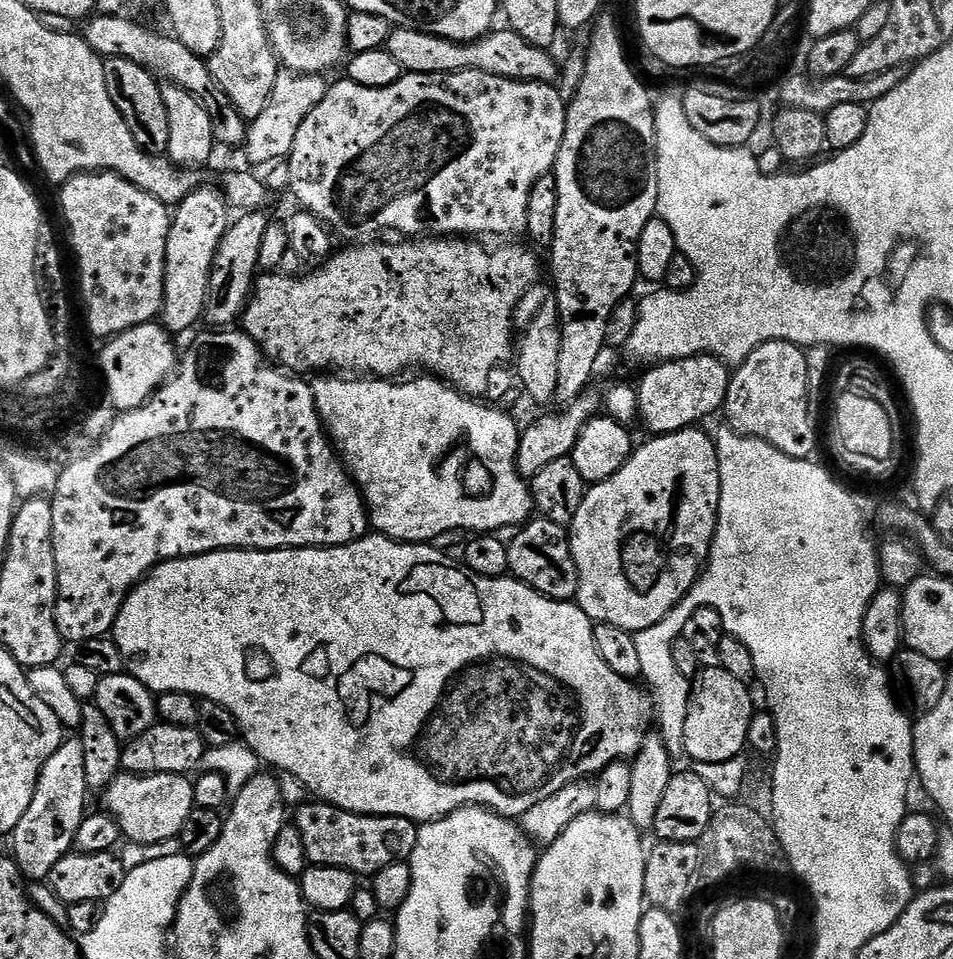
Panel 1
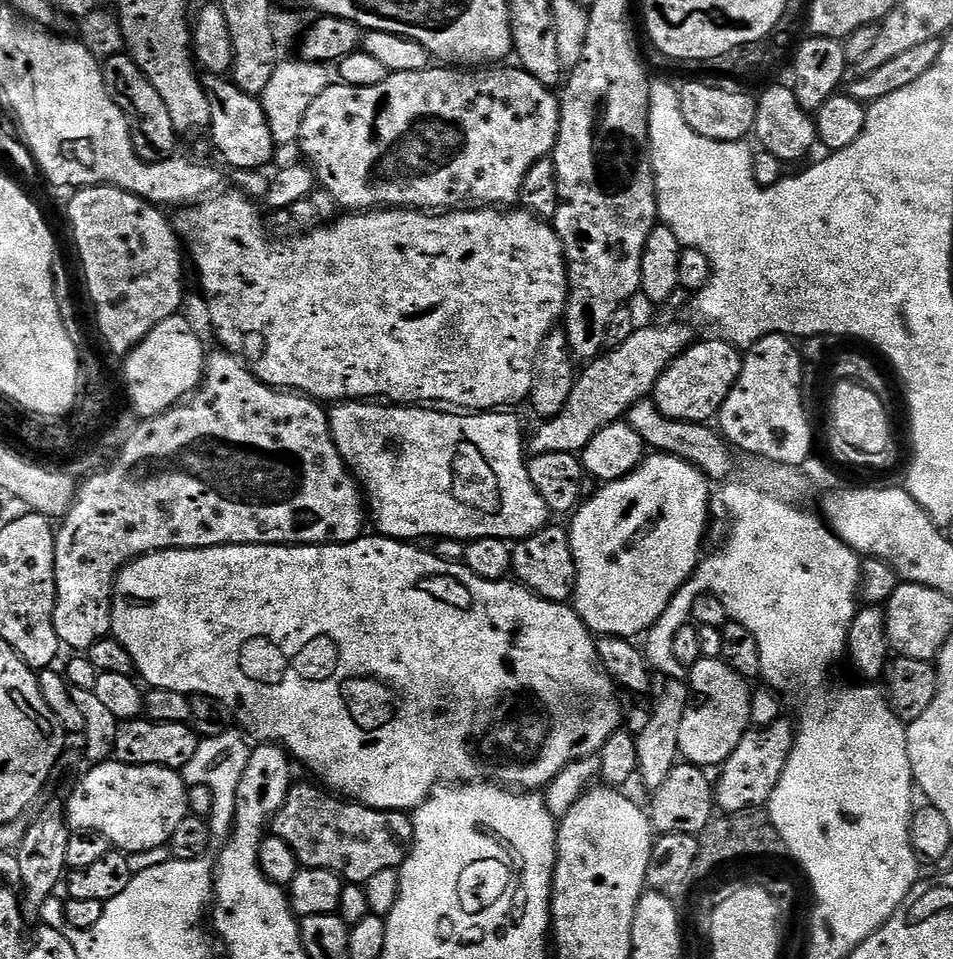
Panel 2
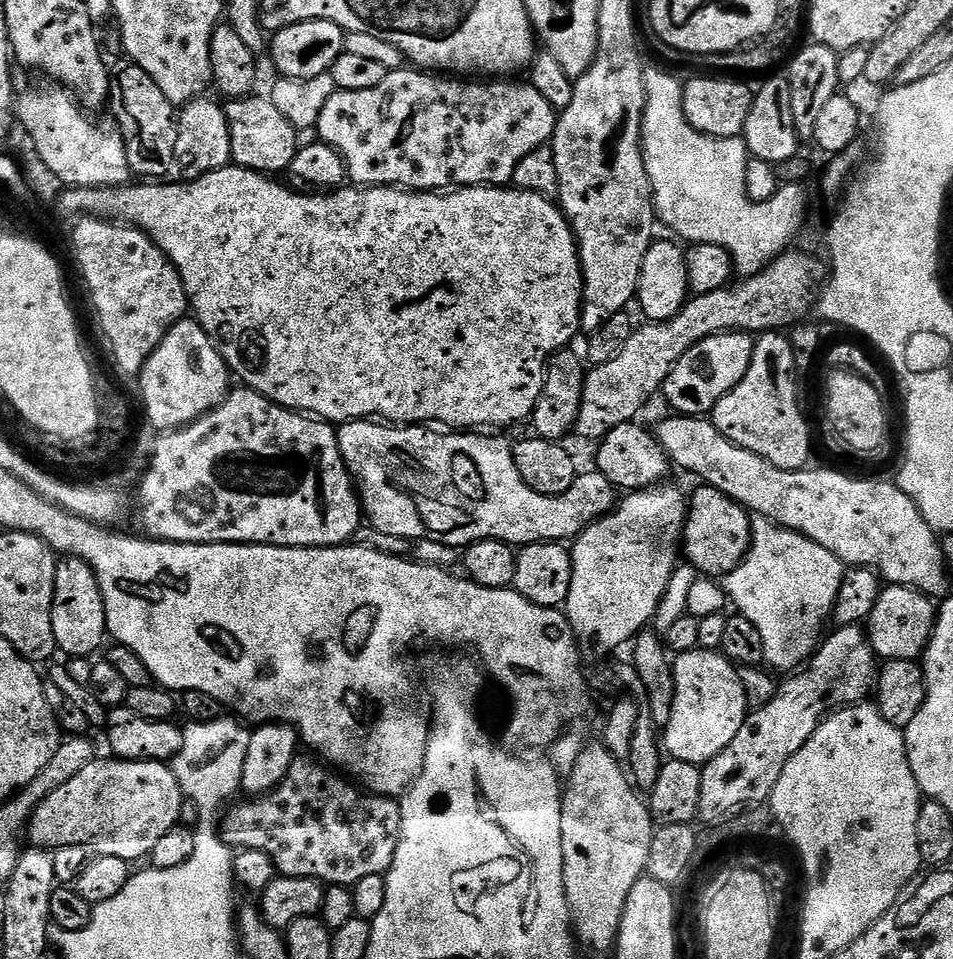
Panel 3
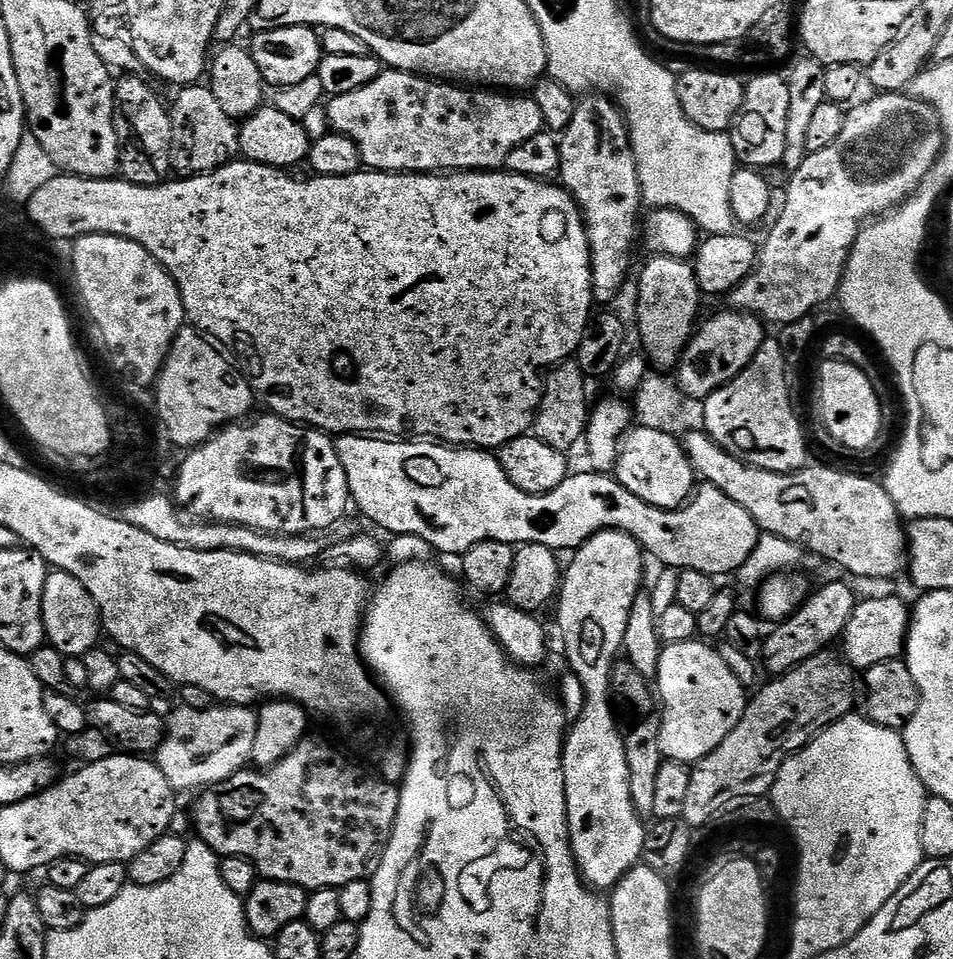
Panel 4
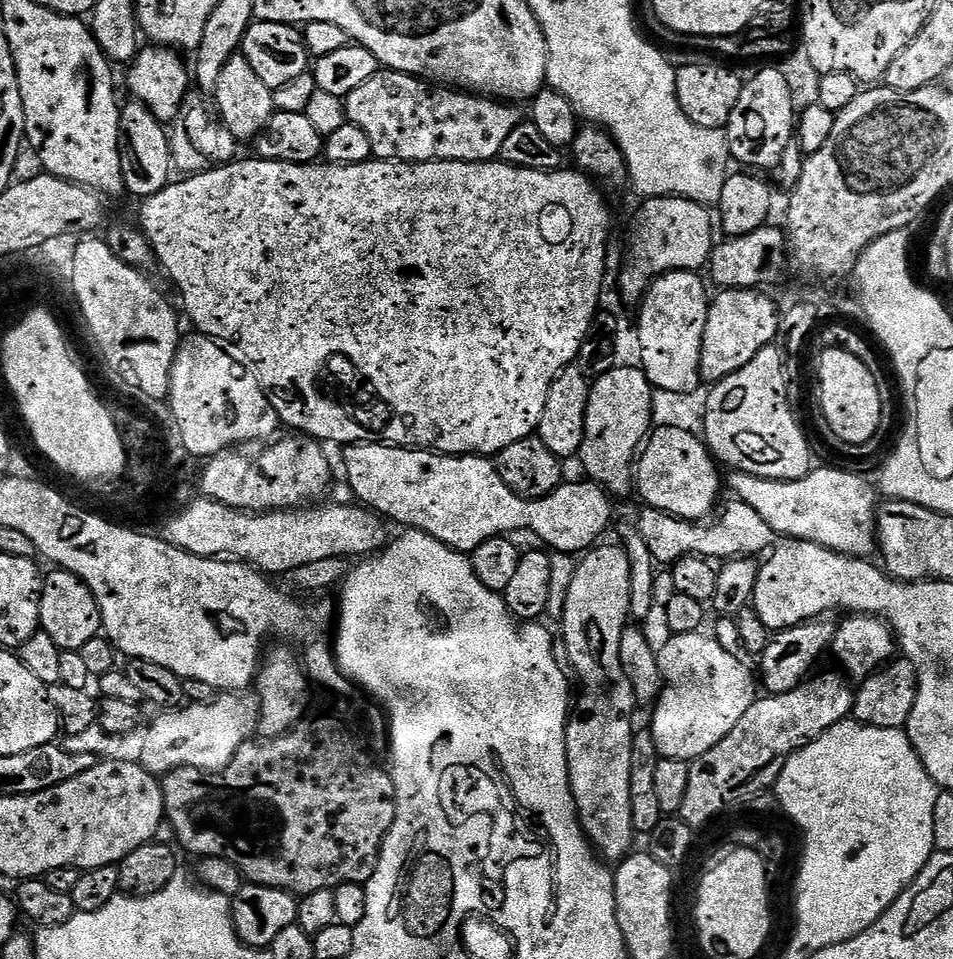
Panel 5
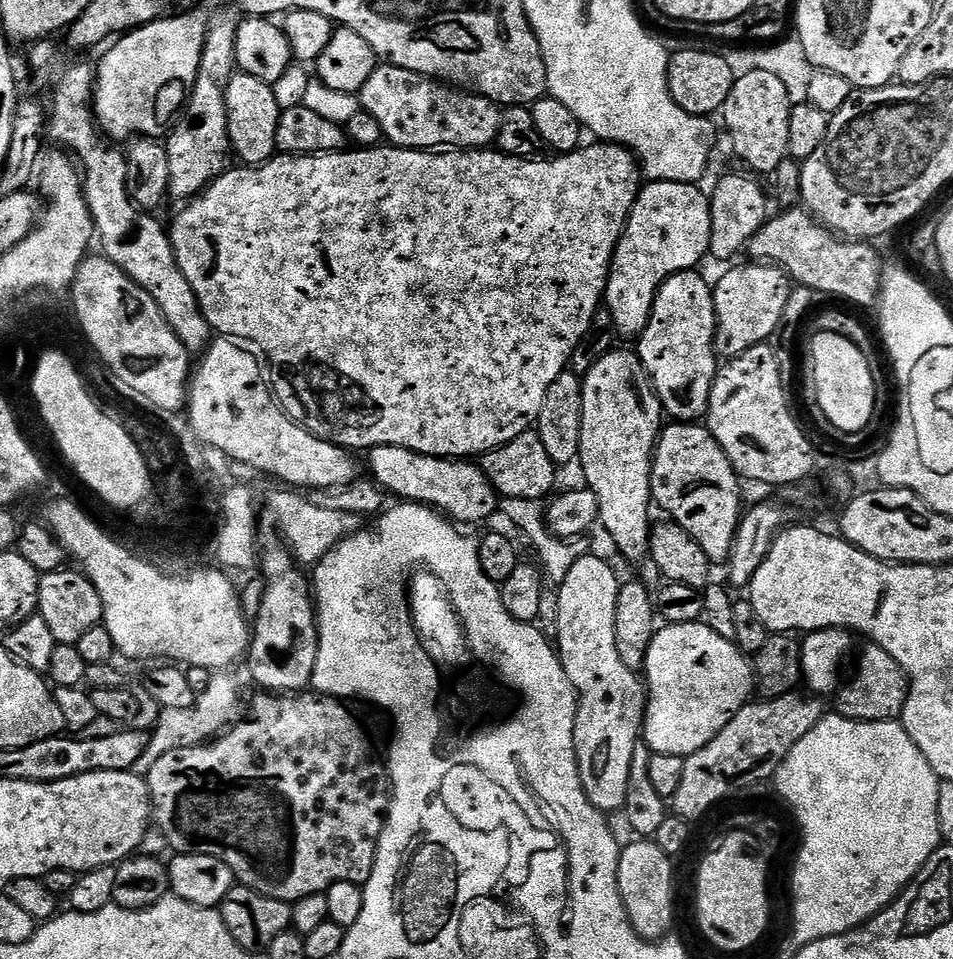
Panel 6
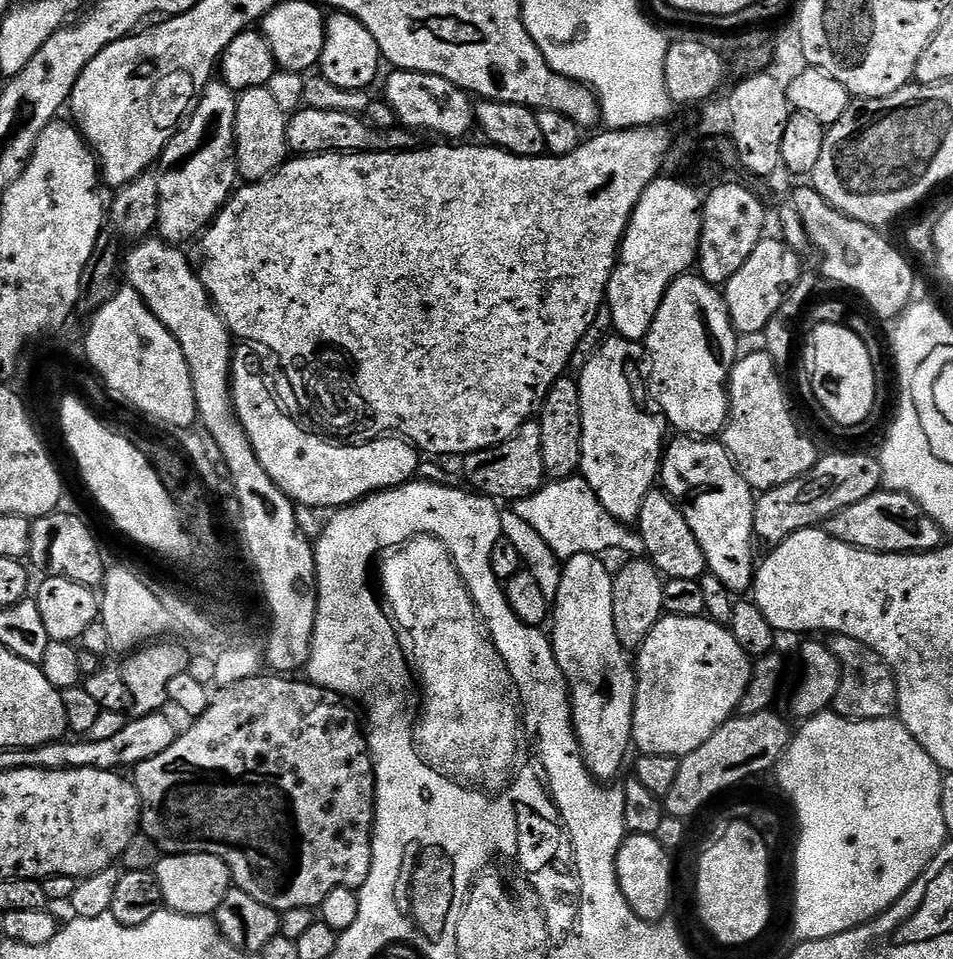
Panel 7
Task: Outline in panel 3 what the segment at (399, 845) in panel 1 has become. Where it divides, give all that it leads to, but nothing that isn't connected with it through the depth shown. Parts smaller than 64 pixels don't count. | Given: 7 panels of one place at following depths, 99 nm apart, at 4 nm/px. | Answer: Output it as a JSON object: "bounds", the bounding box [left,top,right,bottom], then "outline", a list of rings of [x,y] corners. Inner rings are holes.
{"bounds":[222,758,400,886],"outline":[[[297,758],[290,766],[286,778],[282,778],[282,782],[274,790],[265,792],[263,796],[244,798],[241,804],[233,803],[222,816],[224,841],[233,850],[249,848],[262,850],[262,854],[270,854],[277,873],[290,878],[310,878],[325,885],[351,886],[362,882],[362,878],[369,874],[384,876],[394,862],[394,854],[400,841],[400,800],[391,796],[375,795],[349,782],[343,775],[333,771],[327,763],[316,758],[311,759]]]}

